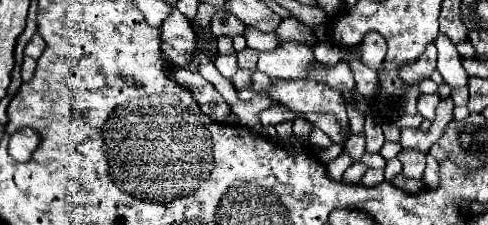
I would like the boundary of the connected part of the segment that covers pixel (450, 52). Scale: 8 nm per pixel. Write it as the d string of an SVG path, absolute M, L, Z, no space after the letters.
M438 33L436 41L434 41L436 49L438 49L438 71L442 75L442 79L450 85L450 87L460 87L468 83L468 75L460 63L460 55L454 47L454 43L444 35Z

